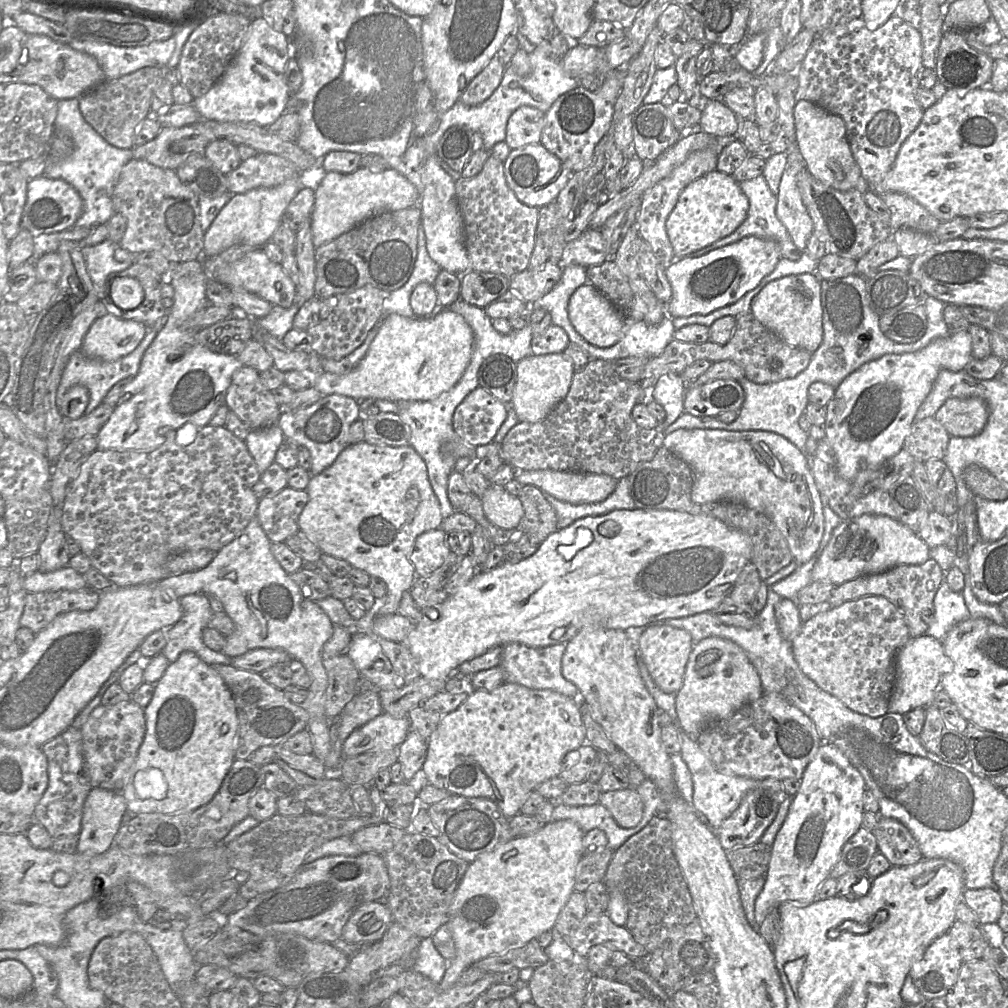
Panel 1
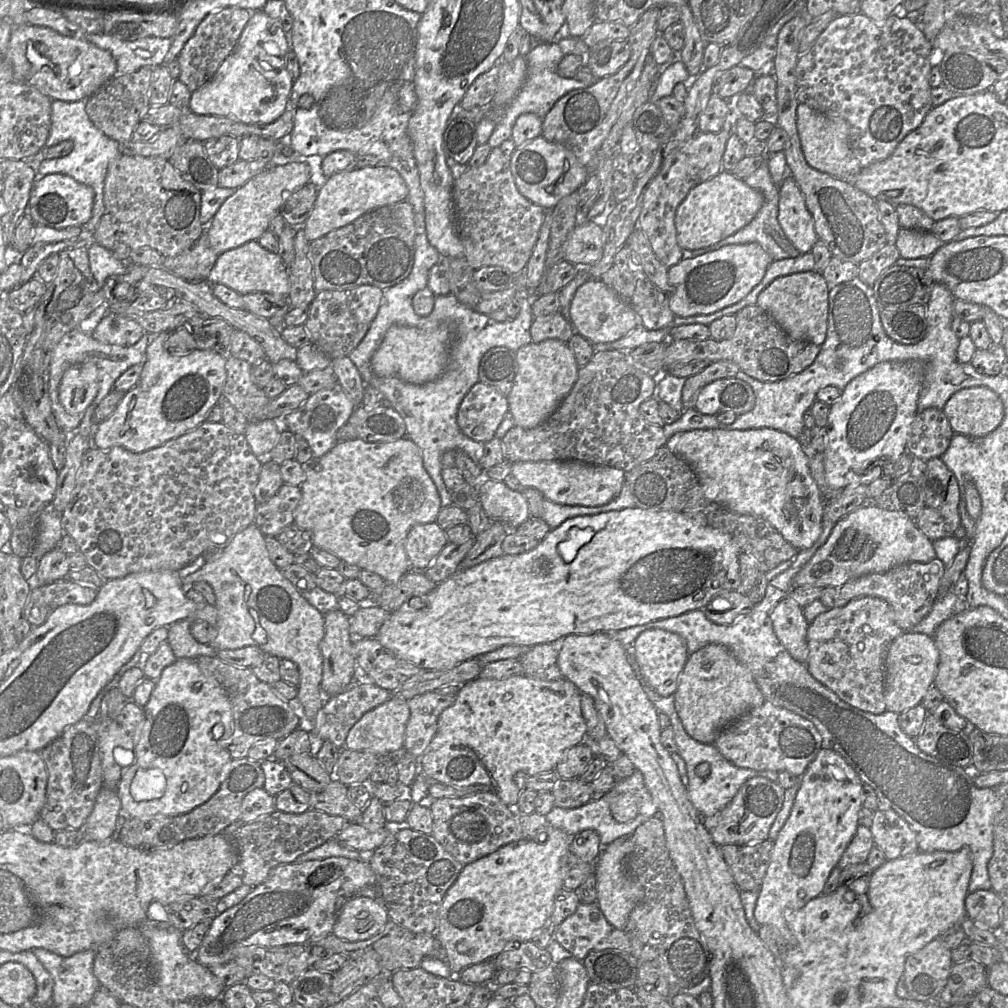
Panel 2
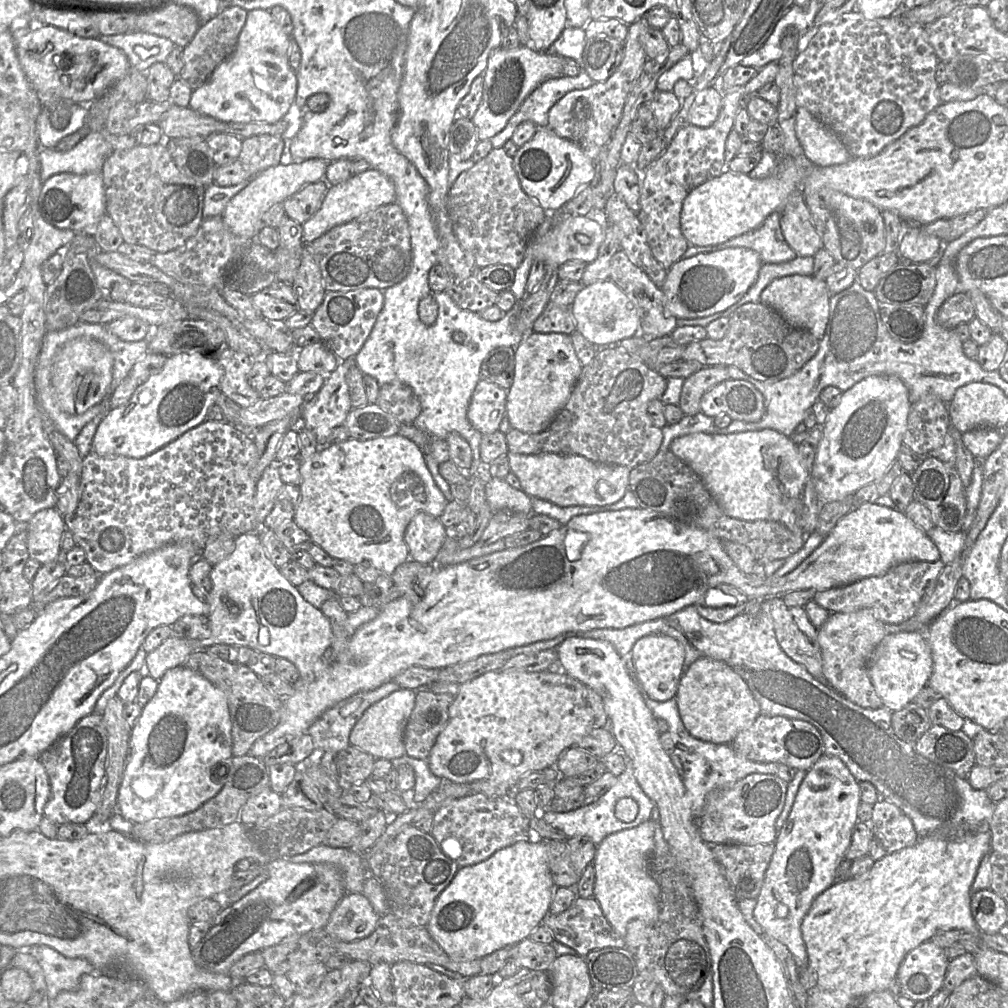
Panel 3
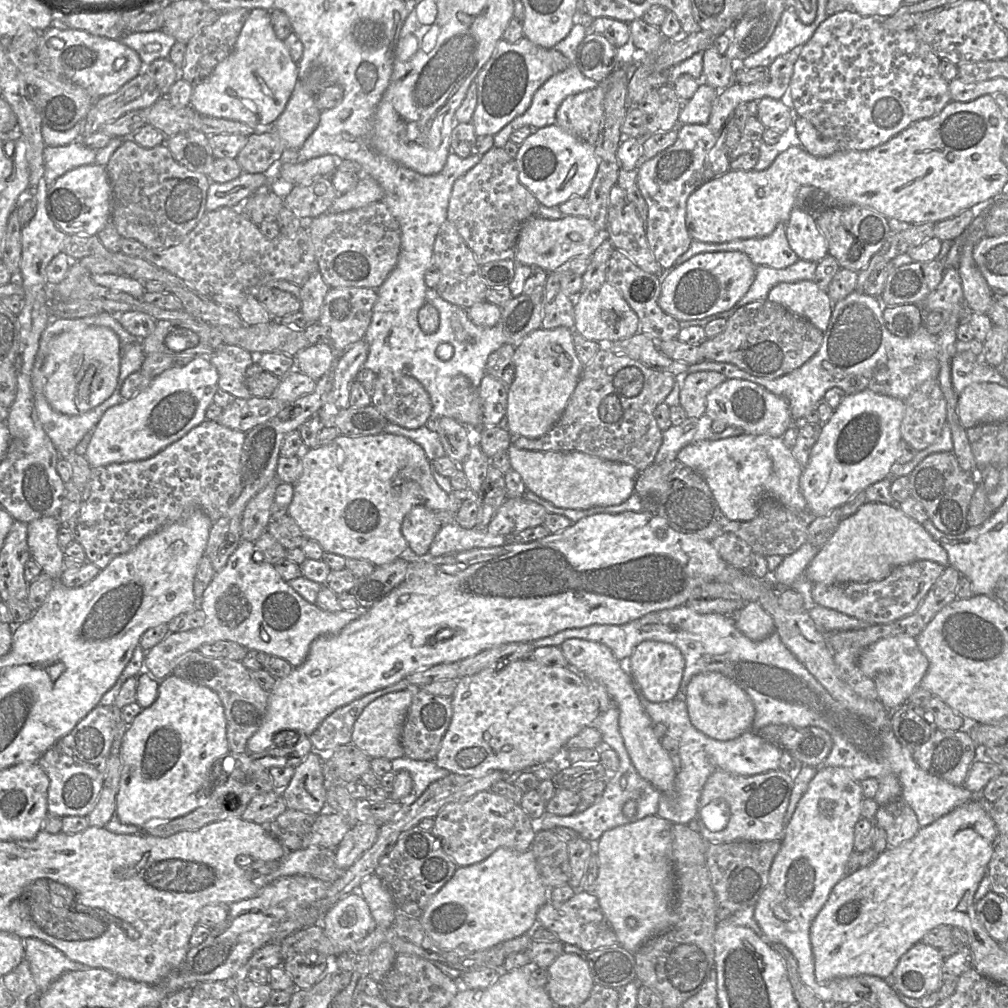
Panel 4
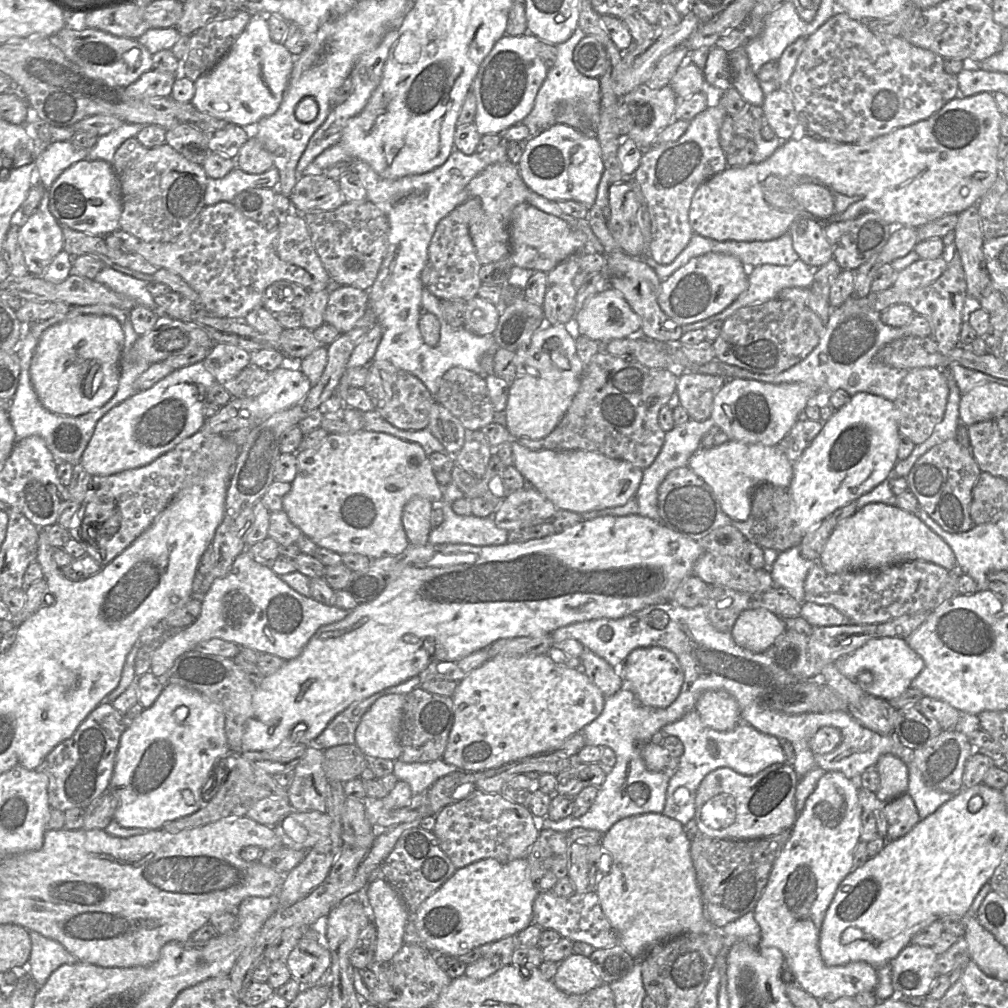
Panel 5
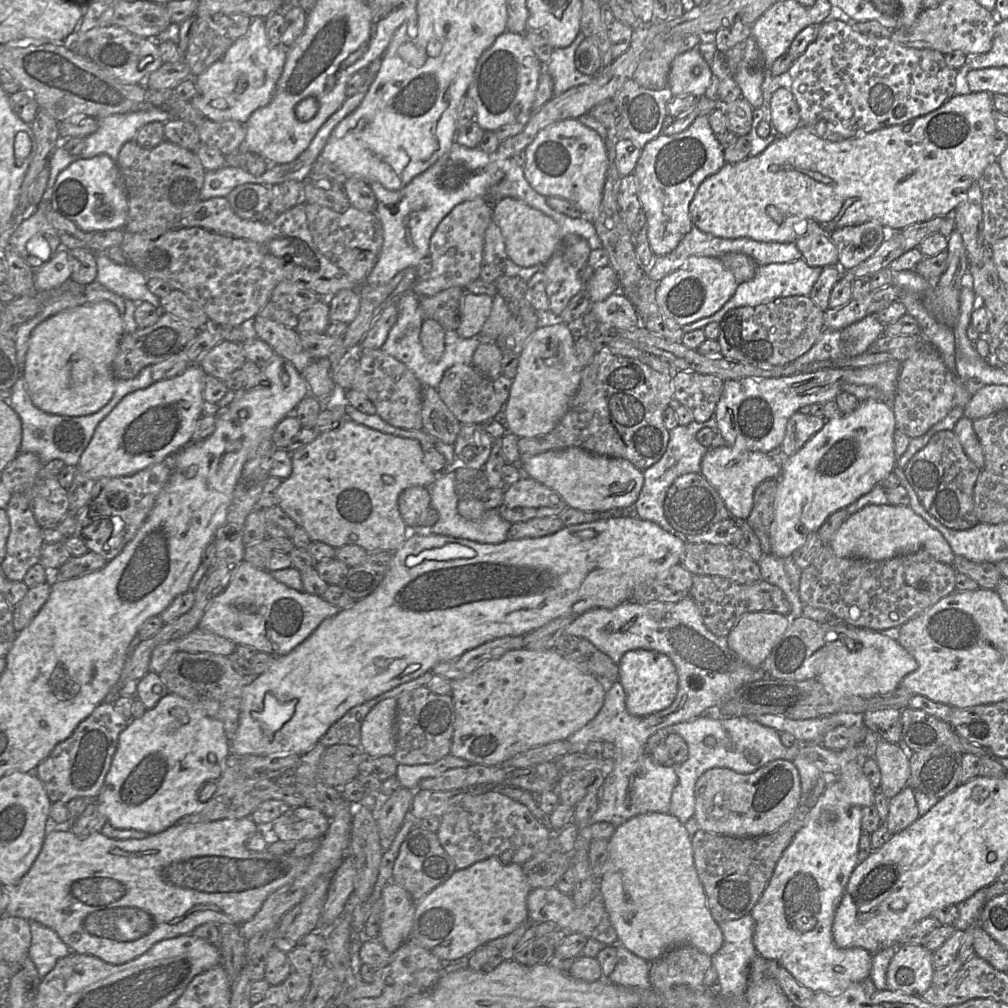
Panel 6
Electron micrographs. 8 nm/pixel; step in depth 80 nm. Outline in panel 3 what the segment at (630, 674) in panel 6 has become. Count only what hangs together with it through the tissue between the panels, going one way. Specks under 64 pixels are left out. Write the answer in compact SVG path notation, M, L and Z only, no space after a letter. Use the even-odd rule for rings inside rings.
M654 634L640 638L633 646L628 663L632 669L639 687L643 688L648 696L656 701L667 701L675 698L680 679L683 675L685 648L677 639Z

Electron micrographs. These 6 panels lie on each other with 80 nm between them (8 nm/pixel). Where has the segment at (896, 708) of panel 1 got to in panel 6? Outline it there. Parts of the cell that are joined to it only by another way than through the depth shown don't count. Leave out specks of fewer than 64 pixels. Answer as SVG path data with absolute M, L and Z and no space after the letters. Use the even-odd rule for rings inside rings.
M845 624L847 638L860 644L859 650L850 650L842 640L827 642L823 648L817 680L828 693L857 696L881 695L896 689L902 679L918 668L915 658L894 638L875 630Z

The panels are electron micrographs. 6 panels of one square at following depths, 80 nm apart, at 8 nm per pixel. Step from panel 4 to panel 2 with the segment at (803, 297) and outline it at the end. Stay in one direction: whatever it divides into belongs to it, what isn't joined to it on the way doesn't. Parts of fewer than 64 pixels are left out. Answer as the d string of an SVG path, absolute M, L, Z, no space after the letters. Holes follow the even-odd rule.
M816 271L800 272L776 278L757 297L756 306L764 310L792 339L821 346L825 341L829 288Z

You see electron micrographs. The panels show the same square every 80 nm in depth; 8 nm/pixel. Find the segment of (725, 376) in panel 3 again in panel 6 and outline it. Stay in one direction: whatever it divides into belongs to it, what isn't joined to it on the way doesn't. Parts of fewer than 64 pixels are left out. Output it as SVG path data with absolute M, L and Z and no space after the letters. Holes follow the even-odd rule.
M674 371L673 398L689 408L697 422L714 417L725 381L713 374L696 371Z

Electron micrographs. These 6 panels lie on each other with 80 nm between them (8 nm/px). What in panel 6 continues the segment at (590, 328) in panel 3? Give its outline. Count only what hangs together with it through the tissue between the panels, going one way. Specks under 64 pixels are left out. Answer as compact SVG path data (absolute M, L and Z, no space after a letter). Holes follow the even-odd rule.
M620 291L611 294L603 301L592 303L588 312L594 314L597 320L604 326L624 330L641 326L635 306Z

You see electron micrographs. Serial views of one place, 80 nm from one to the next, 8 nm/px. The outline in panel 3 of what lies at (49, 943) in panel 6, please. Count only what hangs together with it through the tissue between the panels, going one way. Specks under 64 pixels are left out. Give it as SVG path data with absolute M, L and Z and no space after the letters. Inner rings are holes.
M35 945L27 951L35 957L43 970L50 1000L62 991L76 990L82 975L98 972L86 959L67 958L46 945Z

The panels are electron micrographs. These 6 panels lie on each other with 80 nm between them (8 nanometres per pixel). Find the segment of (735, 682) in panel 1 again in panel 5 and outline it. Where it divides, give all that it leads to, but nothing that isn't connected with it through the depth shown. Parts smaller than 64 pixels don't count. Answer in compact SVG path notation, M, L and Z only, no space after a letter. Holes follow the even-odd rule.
M725 690L703 692L694 710L705 726L717 731L729 731L742 722L736 699Z

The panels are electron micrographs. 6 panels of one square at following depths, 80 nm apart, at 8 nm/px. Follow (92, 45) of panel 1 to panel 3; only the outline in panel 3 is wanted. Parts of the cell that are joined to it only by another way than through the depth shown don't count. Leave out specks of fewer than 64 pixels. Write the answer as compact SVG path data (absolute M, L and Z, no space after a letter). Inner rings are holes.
M132 32L100 35L103 42L122 50L129 61L130 70L146 72L156 62L165 62L175 44L155 34Z

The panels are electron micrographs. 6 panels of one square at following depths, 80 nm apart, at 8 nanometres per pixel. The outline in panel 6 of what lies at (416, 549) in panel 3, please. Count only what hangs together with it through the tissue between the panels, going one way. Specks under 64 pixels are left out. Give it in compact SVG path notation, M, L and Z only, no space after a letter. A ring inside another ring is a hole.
M410 486L401 492L398 506L405 524L417 528L421 515L431 506L431 493L427 487Z

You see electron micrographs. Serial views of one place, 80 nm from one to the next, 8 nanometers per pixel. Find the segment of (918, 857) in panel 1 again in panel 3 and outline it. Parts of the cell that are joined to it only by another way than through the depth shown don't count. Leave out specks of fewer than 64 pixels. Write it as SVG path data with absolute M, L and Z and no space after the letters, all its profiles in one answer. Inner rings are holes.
M879 800L873 805L871 829L887 854L911 847L918 842L912 820L898 806L886 800Z

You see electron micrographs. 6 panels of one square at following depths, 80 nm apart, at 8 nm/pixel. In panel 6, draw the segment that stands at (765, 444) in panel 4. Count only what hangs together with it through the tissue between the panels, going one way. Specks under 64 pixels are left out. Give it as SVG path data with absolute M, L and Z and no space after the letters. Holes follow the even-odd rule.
M725 445L709 448L701 461L700 474L716 489L731 516L736 520L746 520L752 510L756 487L767 479L777 479L781 474L781 460L775 453L747 451Z

